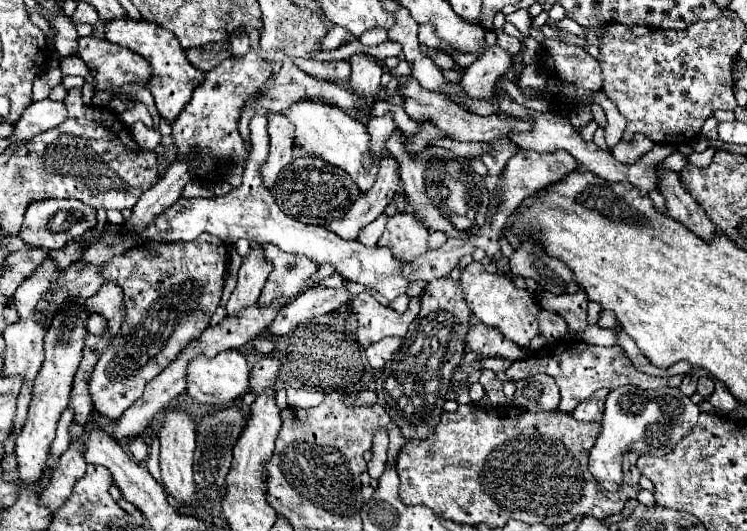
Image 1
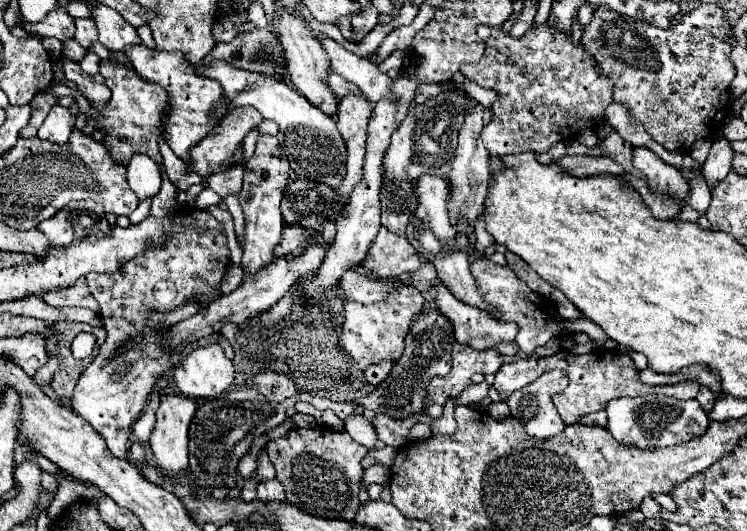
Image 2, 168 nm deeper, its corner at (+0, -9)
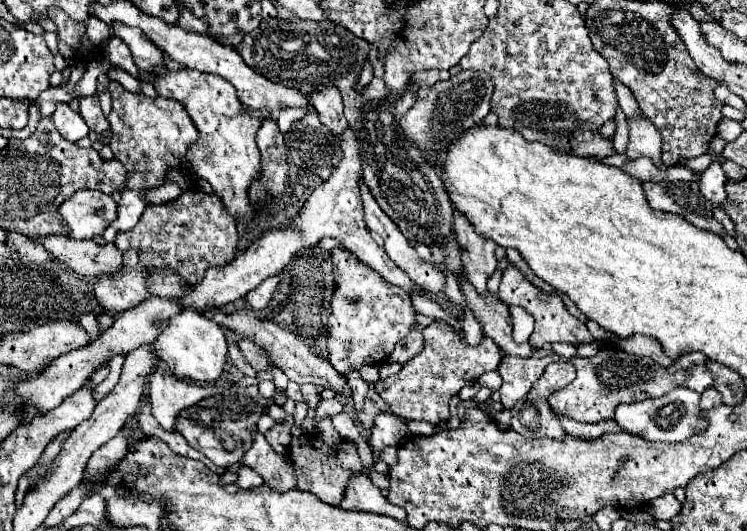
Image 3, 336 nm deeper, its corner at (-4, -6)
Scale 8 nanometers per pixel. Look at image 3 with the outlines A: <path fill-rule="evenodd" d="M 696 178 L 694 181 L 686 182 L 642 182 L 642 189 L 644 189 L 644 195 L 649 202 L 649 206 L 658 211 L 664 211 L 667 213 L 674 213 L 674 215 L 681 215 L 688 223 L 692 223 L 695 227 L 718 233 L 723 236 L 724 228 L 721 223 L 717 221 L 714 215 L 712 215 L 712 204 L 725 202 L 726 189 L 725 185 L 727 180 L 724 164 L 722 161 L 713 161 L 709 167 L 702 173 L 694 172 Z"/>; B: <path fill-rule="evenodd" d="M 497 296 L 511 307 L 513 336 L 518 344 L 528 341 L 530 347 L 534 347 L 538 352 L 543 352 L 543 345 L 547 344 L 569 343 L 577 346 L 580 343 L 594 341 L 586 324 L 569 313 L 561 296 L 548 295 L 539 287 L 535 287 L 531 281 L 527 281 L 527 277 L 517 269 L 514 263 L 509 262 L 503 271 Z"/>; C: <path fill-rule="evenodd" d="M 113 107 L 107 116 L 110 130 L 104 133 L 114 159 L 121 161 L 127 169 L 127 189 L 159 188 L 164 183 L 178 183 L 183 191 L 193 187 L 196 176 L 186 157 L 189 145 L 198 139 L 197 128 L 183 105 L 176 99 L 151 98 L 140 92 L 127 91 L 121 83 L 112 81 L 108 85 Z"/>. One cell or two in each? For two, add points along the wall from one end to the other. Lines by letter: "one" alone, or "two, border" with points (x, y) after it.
A: two, border (702, 174), (699, 178), (698, 188), (712, 203)
B: two, border (511, 307), (513, 305), (520, 305), (533, 318), (533, 330), (528, 340)
C: one

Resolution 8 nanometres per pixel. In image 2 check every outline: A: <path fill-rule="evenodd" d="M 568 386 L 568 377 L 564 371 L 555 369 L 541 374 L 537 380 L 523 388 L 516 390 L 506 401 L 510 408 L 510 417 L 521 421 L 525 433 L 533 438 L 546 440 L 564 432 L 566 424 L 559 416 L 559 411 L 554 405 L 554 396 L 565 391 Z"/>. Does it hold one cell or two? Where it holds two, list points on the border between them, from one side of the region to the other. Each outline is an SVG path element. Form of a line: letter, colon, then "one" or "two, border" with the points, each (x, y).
A: one

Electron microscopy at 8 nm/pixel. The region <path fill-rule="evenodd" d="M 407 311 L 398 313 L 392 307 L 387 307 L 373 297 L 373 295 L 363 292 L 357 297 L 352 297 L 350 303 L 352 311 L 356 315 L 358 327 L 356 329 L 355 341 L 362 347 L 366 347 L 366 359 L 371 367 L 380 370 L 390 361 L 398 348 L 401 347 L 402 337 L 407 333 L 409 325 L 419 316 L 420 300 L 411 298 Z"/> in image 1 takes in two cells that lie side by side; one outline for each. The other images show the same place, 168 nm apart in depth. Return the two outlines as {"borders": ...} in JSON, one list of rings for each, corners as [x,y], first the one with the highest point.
{"borders":[[[[367,292],[352,297],[350,303],[358,322],[355,341],[367,348],[385,337],[404,337],[409,325],[419,316],[420,310],[420,300],[418,298],[410,300],[407,311],[398,313]]],[[[385,337],[366,348],[366,359],[369,360],[371,367],[380,370],[393,358],[401,344],[402,338]]]]}

